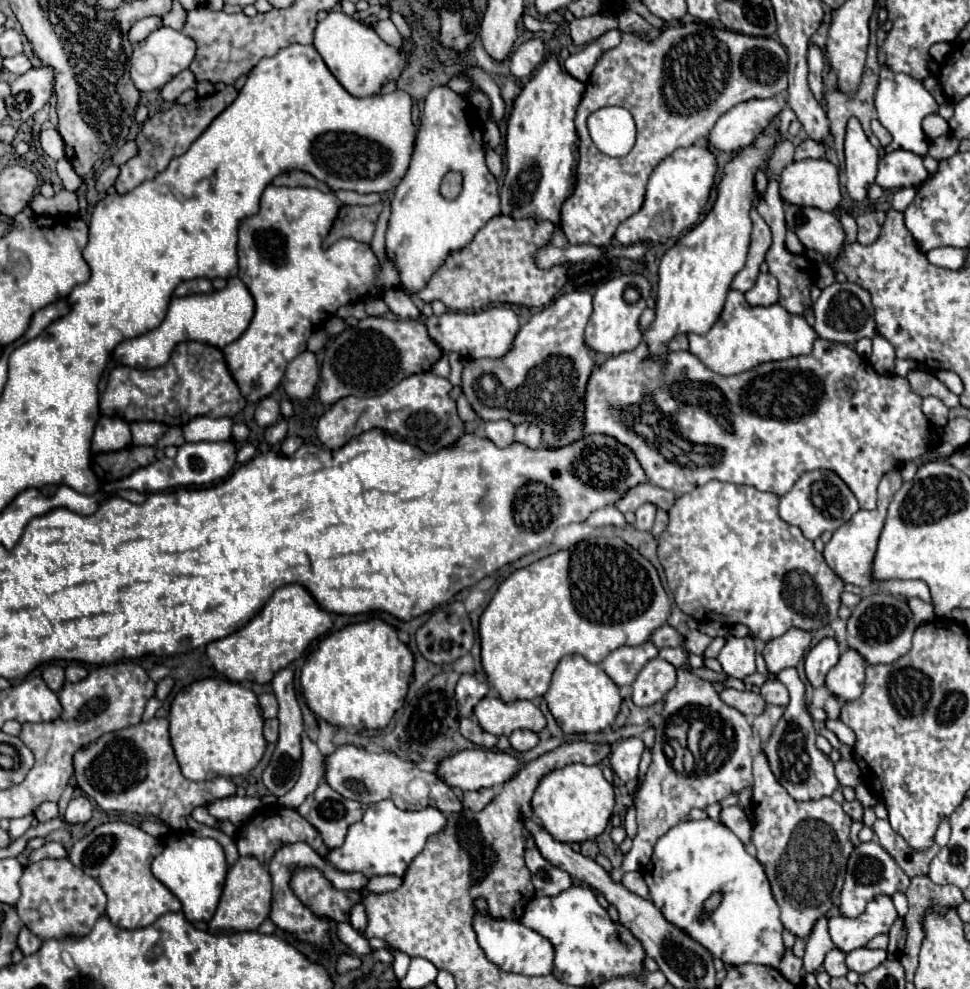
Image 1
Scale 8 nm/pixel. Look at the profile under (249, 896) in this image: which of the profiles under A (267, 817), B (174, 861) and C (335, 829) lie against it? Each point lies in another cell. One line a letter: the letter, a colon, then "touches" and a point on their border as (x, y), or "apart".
A: touches (256, 858)
B: touches (220, 895)
C: apart

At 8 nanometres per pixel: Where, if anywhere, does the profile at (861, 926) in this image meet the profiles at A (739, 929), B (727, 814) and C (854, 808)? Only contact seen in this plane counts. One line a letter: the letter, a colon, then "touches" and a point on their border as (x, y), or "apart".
A: apart
B: apart
C: apart

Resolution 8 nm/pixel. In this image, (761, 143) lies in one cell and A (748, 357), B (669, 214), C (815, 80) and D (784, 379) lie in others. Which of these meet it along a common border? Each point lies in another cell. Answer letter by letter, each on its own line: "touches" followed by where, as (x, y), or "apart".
A: touches (715, 320)
B: touches (690, 227)
C: apart
D: touches (651, 351)

